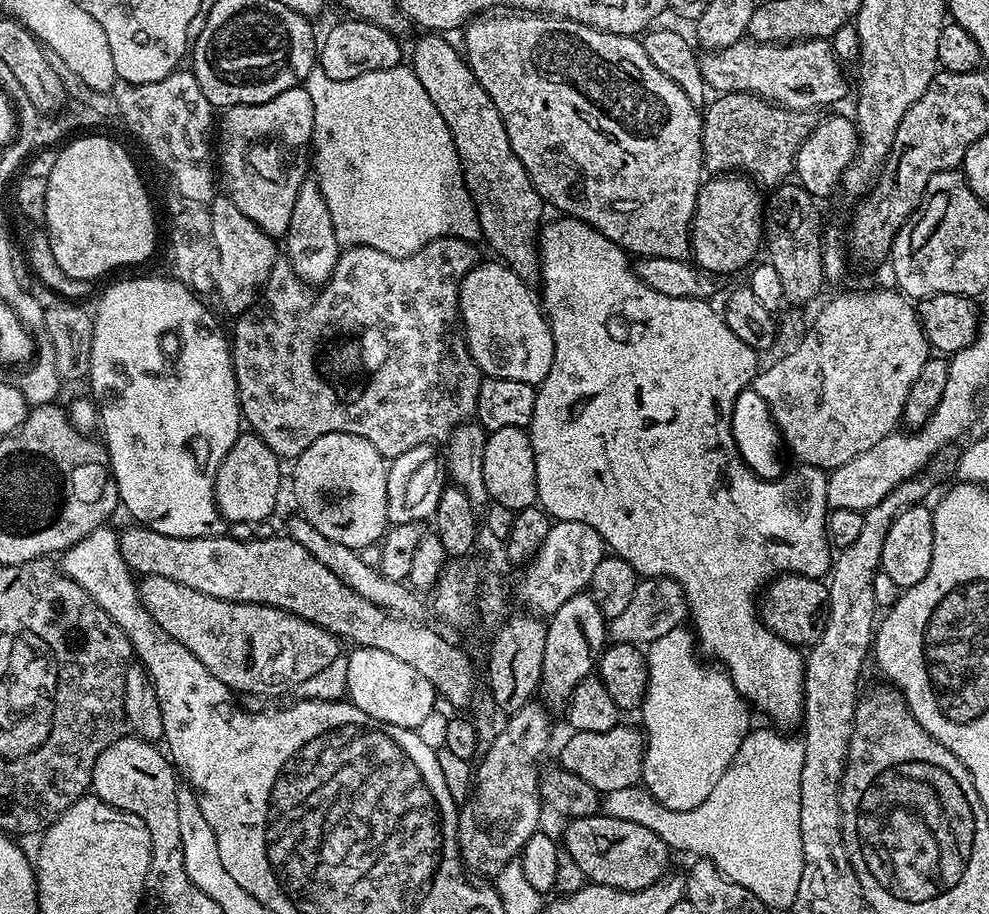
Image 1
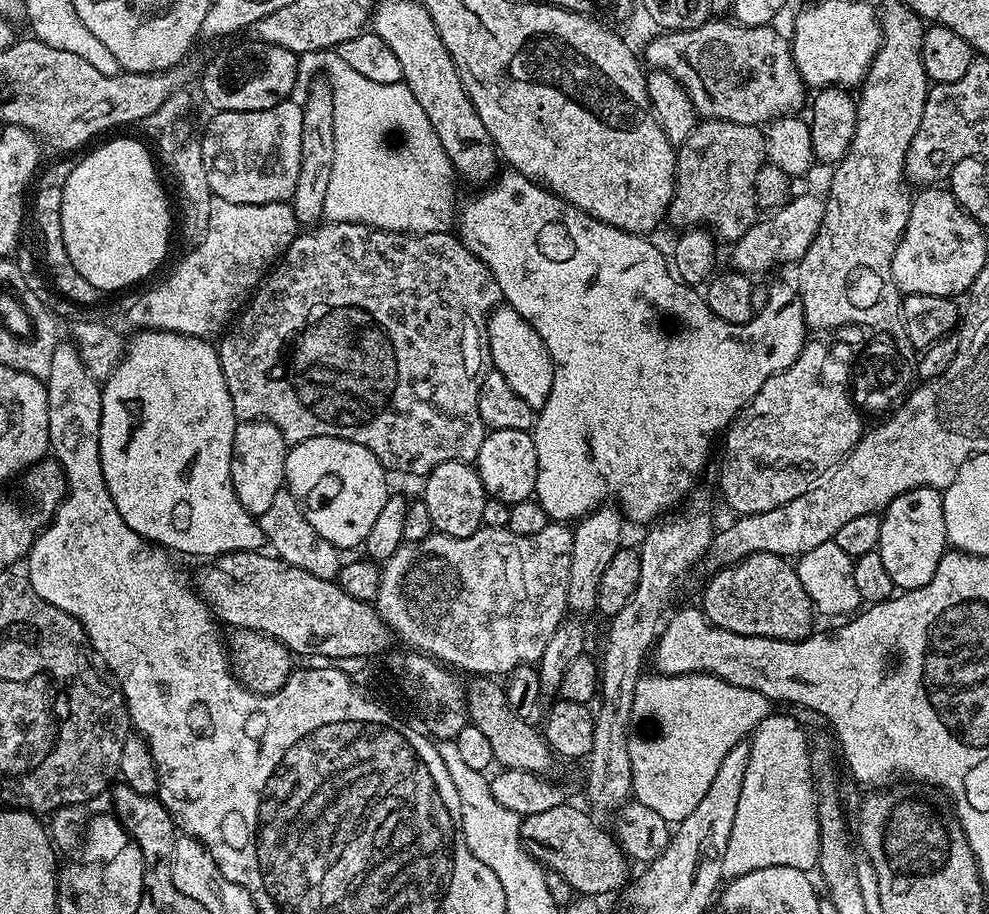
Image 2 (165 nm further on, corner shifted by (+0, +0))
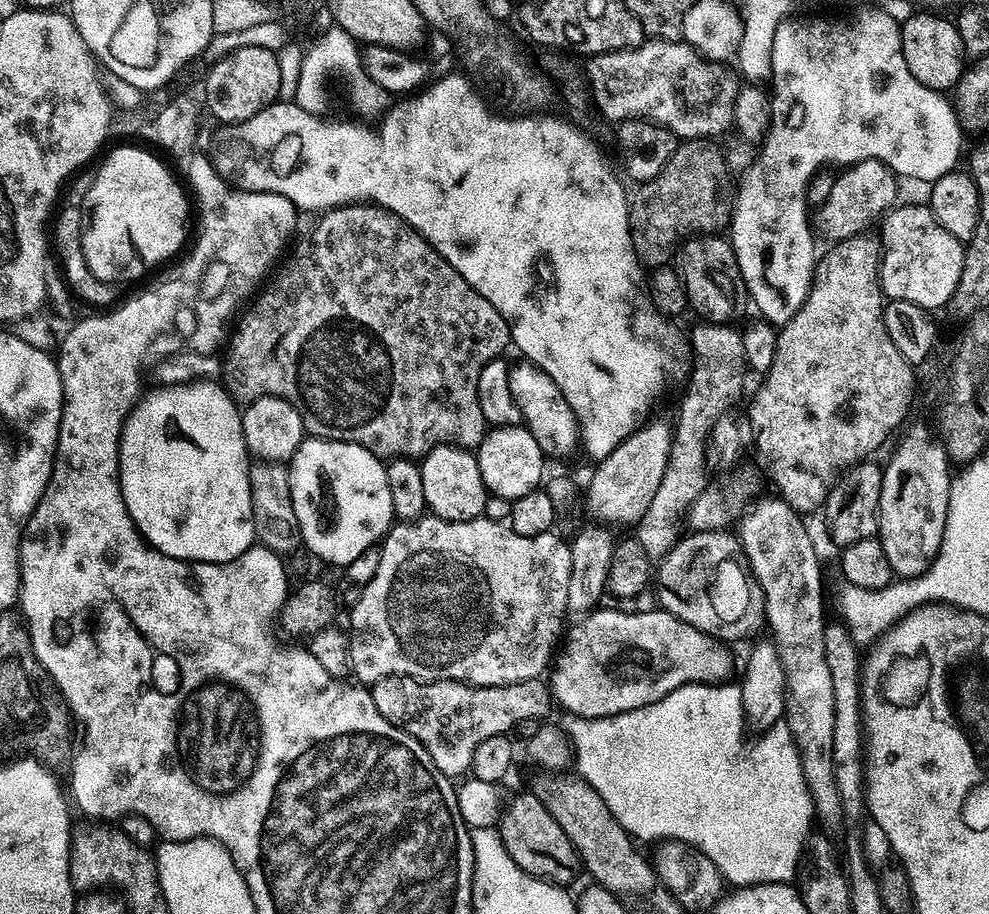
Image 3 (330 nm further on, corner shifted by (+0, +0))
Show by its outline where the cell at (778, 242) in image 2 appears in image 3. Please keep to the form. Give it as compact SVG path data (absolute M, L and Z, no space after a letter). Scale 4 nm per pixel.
M866 159L866 160L860 160L859 163L851 165L850 167L847 167L843 172L844 174L838 174L833 182L833 190L829 194L829 198L827 198L823 204L819 205L815 209L814 212L814 228L817 233L820 232L822 235L825 236L825 238L828 240L827 243L833 244L833 243L840 243L841 240L848 240L850 237L859 235L860 233L863 233L867 228L865 228L868 224L868 222L872 221L874 218L878 217L879 219L886 211L889 211L894 205L895 205L895 198L896 198L896 183L898 183L897 177L895 176L895 173L892 172L891 169L885 167L883 163L881 163L880 160L876 159Z

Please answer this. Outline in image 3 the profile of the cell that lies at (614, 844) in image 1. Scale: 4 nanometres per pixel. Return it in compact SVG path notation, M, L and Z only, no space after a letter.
M524 790L521 796L507 801L498 821L498 831L510 858L514 858L514 862L518 862L526 874L546 880L549 884L571 885L571 880L576 876L576 868L578 872L581 867L580 855L573 848L570 838L566 838L562 826L554 822L546 806L542 806L540 799L531 790Z

